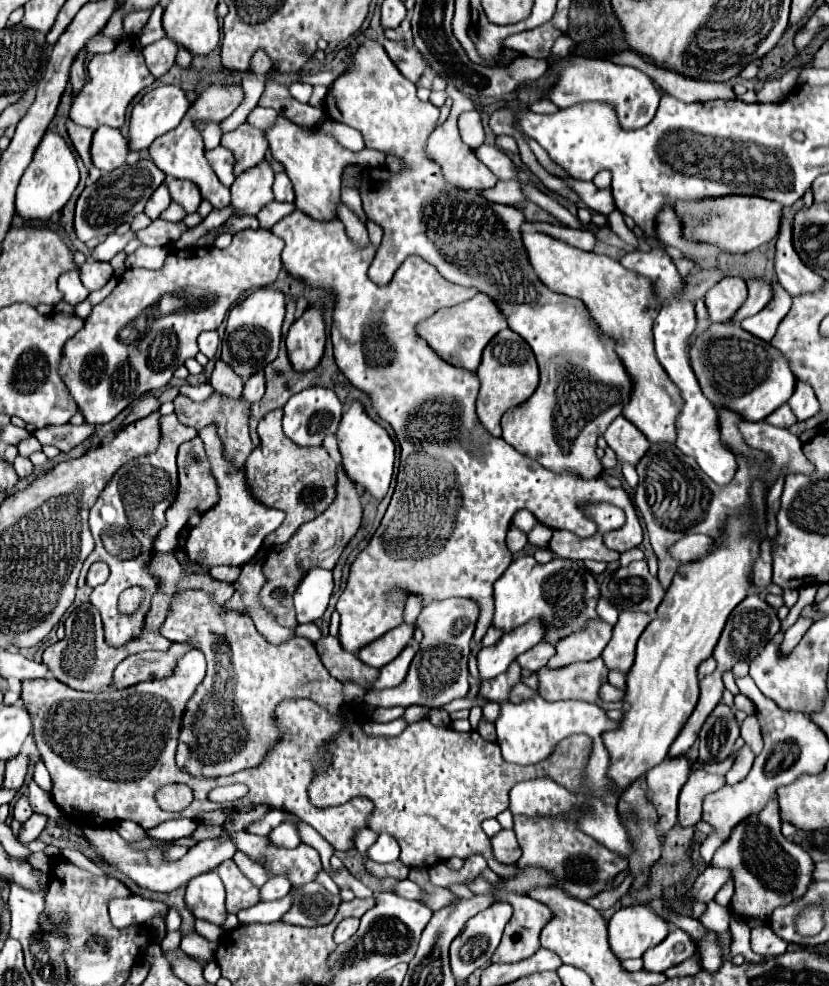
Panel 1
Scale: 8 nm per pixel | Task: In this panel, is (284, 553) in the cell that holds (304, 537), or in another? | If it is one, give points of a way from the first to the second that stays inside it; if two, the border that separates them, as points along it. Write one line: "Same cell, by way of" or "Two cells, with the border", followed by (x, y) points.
Same cell, by way of (294, 543)

